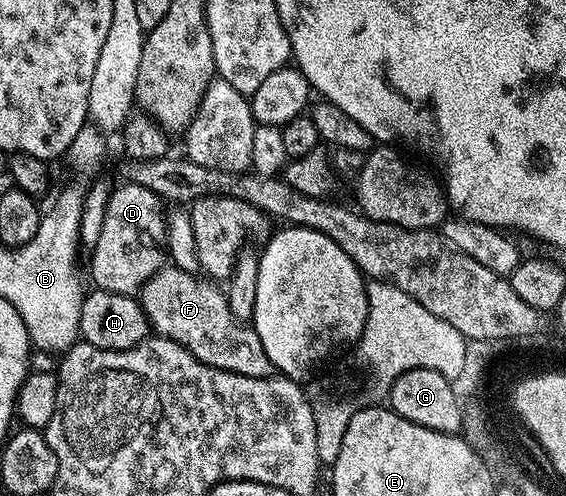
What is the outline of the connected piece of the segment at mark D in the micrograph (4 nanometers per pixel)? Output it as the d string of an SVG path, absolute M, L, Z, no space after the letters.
M120 183L112 191L109 198L109 206L105 206L105 223L101 226L101 238L97 238L97 246L90 249L91 256L91 280L95 288L106 292L116 292L126 296L135 296L142 289L153 274L157 274L165 266L166 215L164 201L159 195L145 186Z

